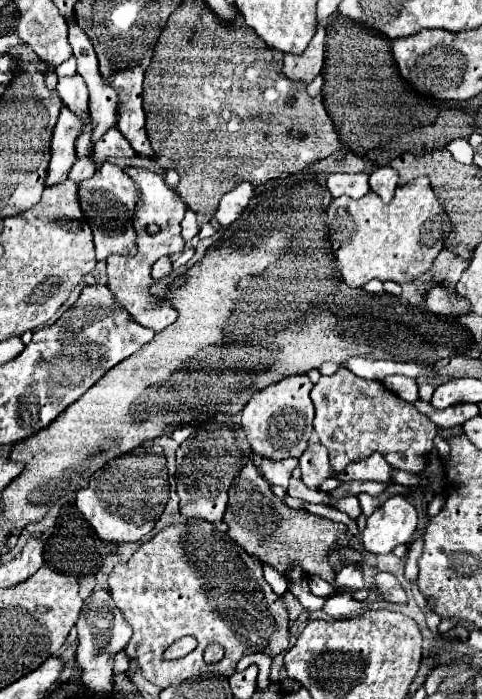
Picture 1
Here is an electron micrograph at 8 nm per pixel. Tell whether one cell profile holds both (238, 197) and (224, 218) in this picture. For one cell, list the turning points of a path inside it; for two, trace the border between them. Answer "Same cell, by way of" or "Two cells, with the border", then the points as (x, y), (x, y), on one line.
Same cell, by way of (231, 207)

